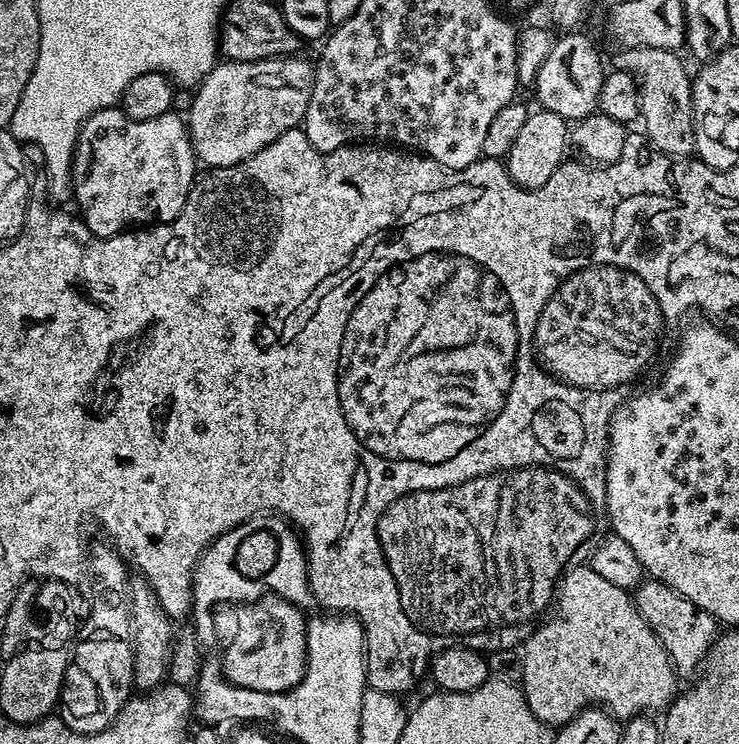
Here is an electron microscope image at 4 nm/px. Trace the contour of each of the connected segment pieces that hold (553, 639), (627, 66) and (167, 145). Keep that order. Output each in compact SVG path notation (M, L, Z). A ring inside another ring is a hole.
M590 566L569 567L558 584L558 607L544 632L524 640L524 684L522 691L536 720L549 726L563 726L585 710L599 706L609 716L627 722L634 716L656 714L667 709L677 695L678 673L656 631L636 609L635 599L625 589L606 582Z
M626 48L617 51L615 67L623 69L635 80L636 98L639 104L639 123L644 123L643 135L657 152L666 156L688 158L696 147L696 126L692 122L692 80L675 51L666 48Z
M113 106L100 109L82 126L72 161L74 200L78 206L86 206L78 208L79 215L84 222L92 222L91 226L100 230L100 237L110 236L110 230L118 230L118 226L128 230L133 226L170 224L174 218L178 218L178 214L182 214L182 206L186 206L186 198L198 179L198 157L185 117L176 112L171 110L148 121L135 121L126 111ZM90 192L100 192L104 200L92 200Z

